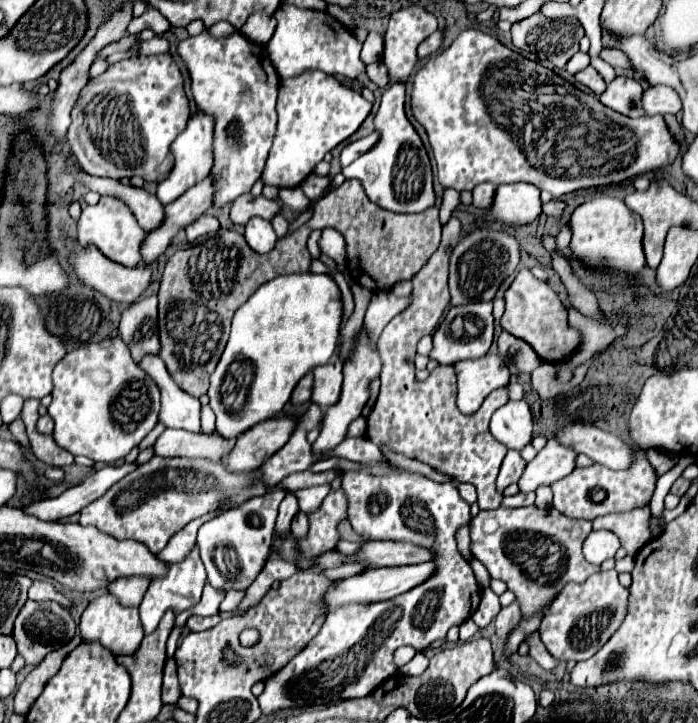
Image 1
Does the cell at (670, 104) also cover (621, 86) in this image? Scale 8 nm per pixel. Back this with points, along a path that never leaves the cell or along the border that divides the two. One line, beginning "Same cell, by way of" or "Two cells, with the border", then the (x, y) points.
Two cells, with the border (644, 115), (641, 96), (644, 92), (645, 86)

